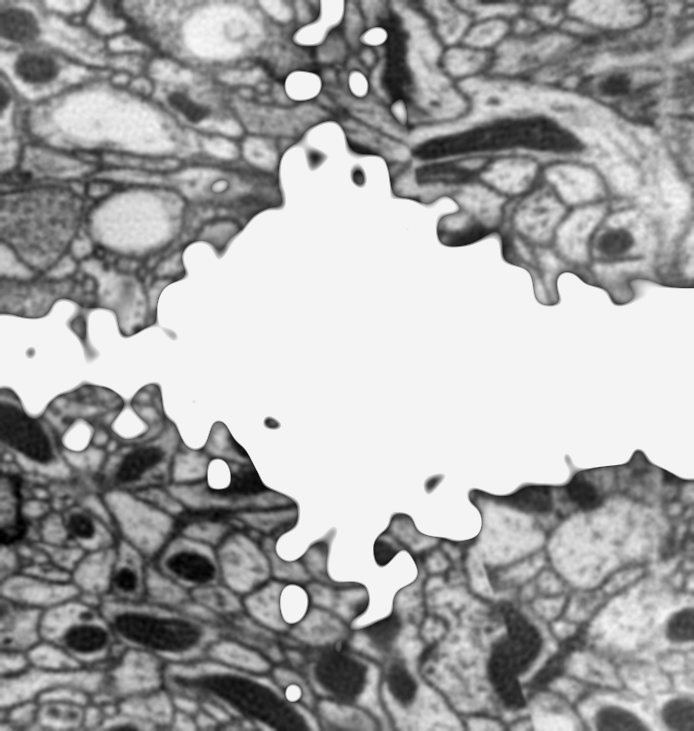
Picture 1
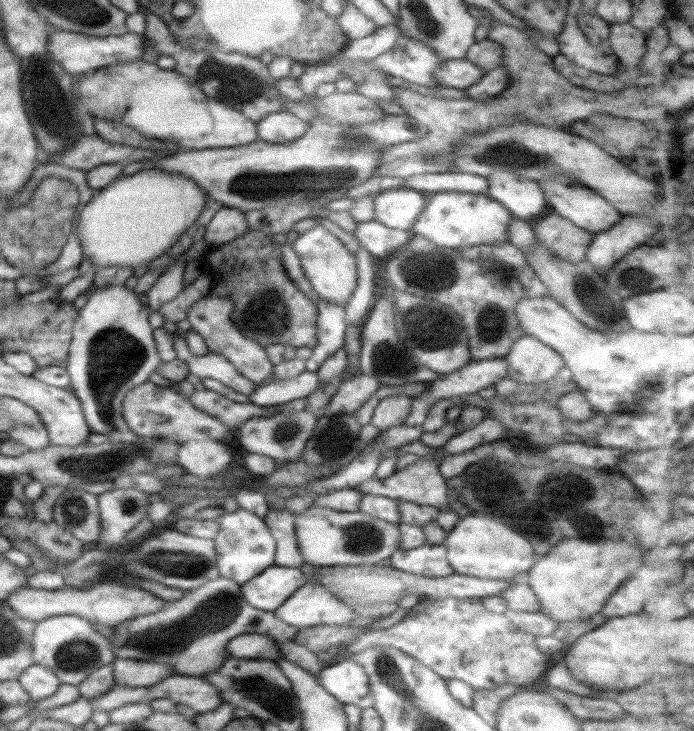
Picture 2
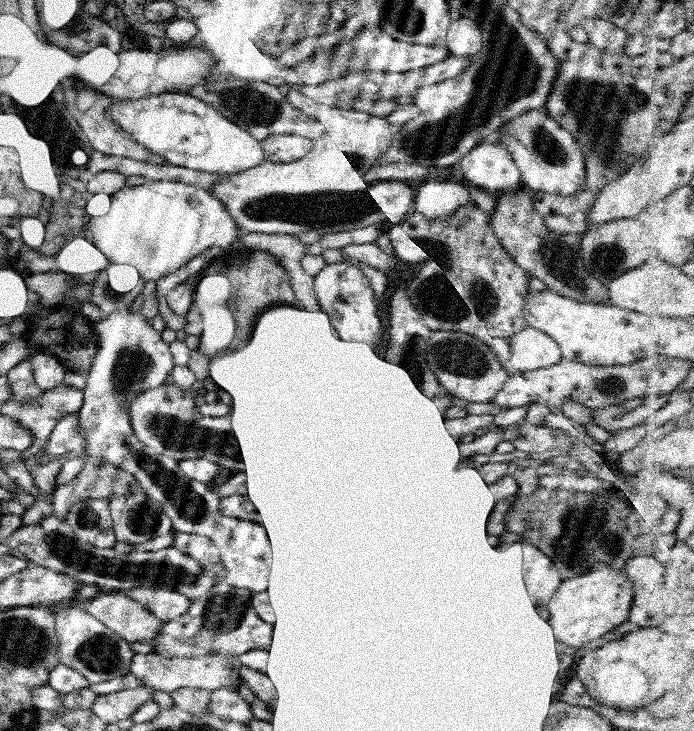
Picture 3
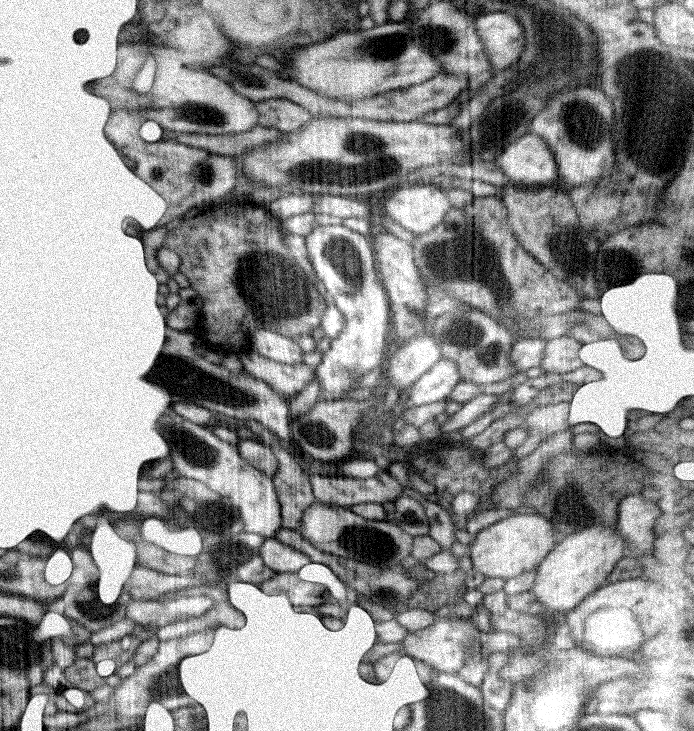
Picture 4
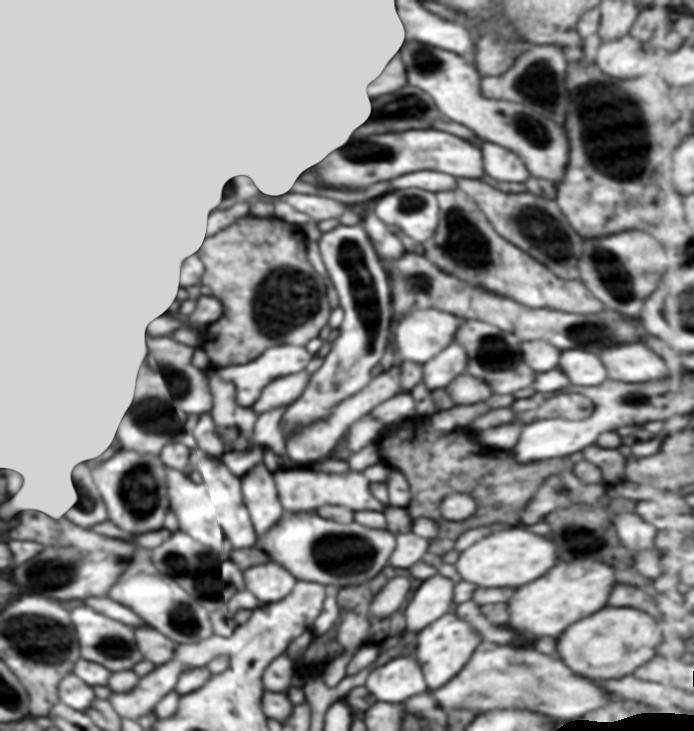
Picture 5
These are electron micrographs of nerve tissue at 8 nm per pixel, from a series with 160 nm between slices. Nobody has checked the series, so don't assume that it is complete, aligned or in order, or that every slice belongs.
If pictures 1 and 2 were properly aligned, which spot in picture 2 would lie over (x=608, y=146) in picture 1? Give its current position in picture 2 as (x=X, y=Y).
(x=614, y=185)

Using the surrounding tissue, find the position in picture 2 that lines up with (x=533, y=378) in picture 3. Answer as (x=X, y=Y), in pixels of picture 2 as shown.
(x=549, y=395)

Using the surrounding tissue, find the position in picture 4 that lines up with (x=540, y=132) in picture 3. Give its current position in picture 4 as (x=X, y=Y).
(x=590, y=120)

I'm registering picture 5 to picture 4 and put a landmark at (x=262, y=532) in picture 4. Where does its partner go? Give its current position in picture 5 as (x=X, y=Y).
(x=240, y=555)

